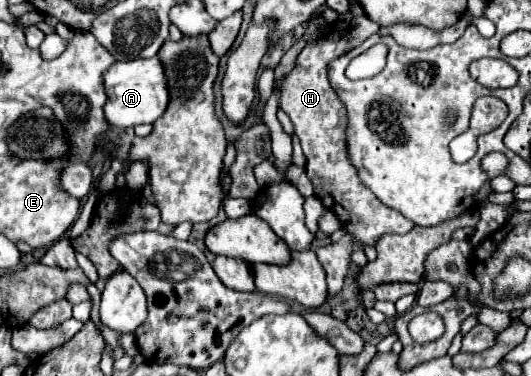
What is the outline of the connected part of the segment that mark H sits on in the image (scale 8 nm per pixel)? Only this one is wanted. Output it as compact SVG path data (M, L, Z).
M329 25L327 33L319 37L315 43L311 43L311 47L305 47L297 57L295 69L281 85L281 101L279 101L279 107L291 117L295 125L295 135L301 139L303 153L307 157L305 171L313 183L315 195L321 199L321 203L327 209L331 209L339 217L343 229L349 233L339 243L315 251L327 273L329 295L339 293L343 287L343 279L351 263L349 257L351 239L359 239L361 245L367 243L375 245L377 237L385 233L409 233L415 227L413 221L405 219L399 211L385 207L365 185L361 185L357 171L347 159L347 149L345 149L347 111L327 81L327 63L343 55L345 49L347 49L347 33Z

